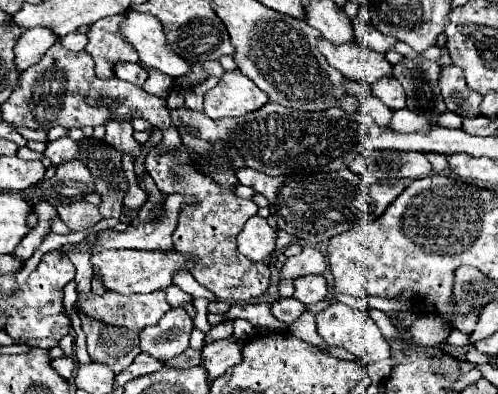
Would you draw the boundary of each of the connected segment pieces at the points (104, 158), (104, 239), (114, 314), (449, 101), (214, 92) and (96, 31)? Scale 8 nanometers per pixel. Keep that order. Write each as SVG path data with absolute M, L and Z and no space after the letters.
M62 137L62 139L56 139L56 141L50 141L44 155L52 161L52 163L64 163L64 161L72 161L72 159L84 159L88 161L86 165L90 167L92 175L94 175L94 183L96 183L96 193L102 195L102 203L100 203L100 213L102 217L114 217L118 219L120 217L120 209L122 209L122 199L124 199L124 193L128 191L128 185L126 185L126 177L124 177L124 171L122 171L122 153L118 149L114 149L112 145L108 143L102 143L98 139L84 139L84 141L74 141L70 137Z
M168 195L164 203L164 213L158 217L158 221L142 223L138 227L128 225L124 233L116 233L114 229L108 229L106 233L100 233L100 239L96 245L88 245L86 241L78 245L66 245L60 251L66 255L66 249L86 249L90 253L102 251L102 249L138 249L138 251L170 251L172 249L172 233L178 225L178 217L184 205L194 205L194 197L186 195Z
M106 291L102 297L90 295L90 299L76 303L76 311L80 309L88 317L104 321L108 325L140 331L148 325L156 325L170 309L170 303L166 301L164 291L154 291L148 295L120 295Z
M452 65L452 67L442 69L440 89L442 89L444 103L450 111L458 113L460 117L480 117L482 95L468 89L460 67Z
M240 69L226 71L218 85L204 95L204 113L210 119L242 117L268 103L268 95L260 91L254 81L242 75Z
M114 15L114 17L102 17L98 19L88 37L88 45L86 51L94 57L96 61L96 75L102 79L114 77L112 67L118 61L130 61L130 63L138 63L138 55L136 51L120 37L120 29L118 23L124 19L124 15Z

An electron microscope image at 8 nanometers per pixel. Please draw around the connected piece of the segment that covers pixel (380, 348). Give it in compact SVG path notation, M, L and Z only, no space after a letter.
M334 301L328 309L324 309L316 317L316 327L318 335L330 345L330 347L340 347L350 351L356 359L366 359L366 361L378 361L390 357L390 345L384 341L378 325L372 321L368 313L362 313L358 309L350 309L344 303Z

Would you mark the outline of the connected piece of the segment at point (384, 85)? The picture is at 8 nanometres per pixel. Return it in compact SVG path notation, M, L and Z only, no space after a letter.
M386 77L386 81L378 81L378 85L372 85L370 89L372 89L372 95L378 97L392 111L398 111L398 109L406 107L404 89L394 77Z

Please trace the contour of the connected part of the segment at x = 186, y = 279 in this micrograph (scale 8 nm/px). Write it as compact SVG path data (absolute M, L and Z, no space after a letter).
M188 271L176 273L172 283L174 283L176 287L180 287L184 293L188 293L192 299L208 299L208 301L214 301L214 299L216 299L216 297L214 297L206 287L202 287Z

